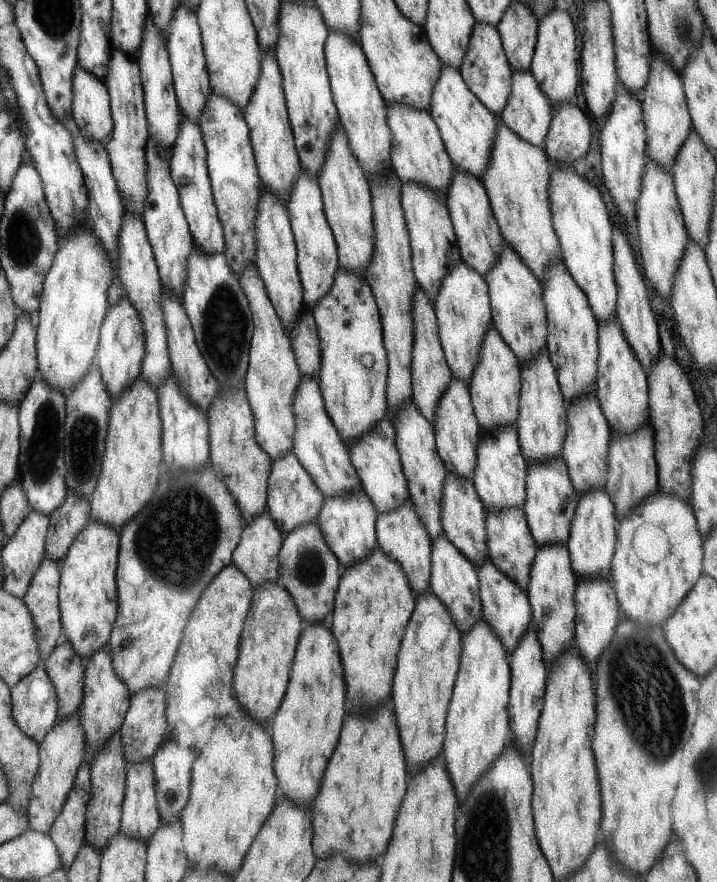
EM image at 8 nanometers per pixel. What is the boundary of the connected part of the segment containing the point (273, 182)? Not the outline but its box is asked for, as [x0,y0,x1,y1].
[242,49,300,204]

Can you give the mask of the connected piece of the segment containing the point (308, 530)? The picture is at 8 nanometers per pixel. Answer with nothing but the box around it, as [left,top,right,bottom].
[275,521,342,624]

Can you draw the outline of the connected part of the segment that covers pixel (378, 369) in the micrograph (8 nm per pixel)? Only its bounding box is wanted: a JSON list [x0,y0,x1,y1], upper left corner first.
[310,267,388,446]

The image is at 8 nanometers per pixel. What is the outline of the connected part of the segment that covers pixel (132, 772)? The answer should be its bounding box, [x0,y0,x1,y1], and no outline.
[119,757,160,844]

